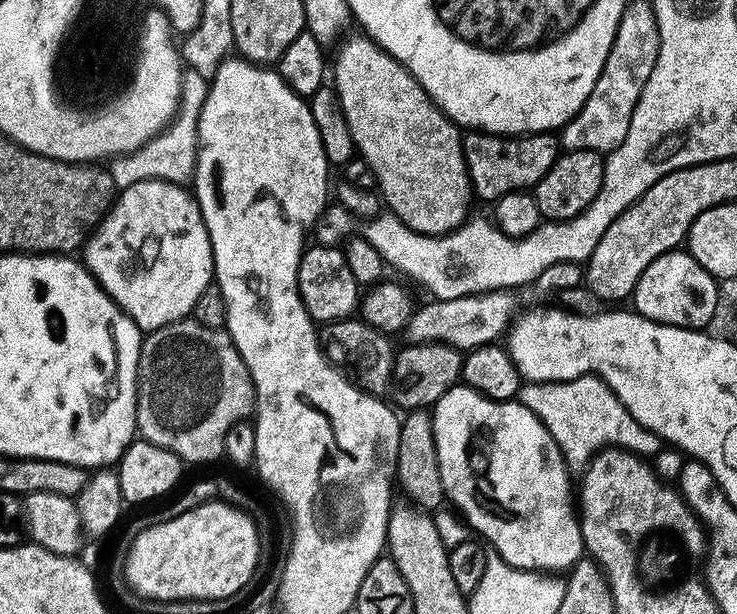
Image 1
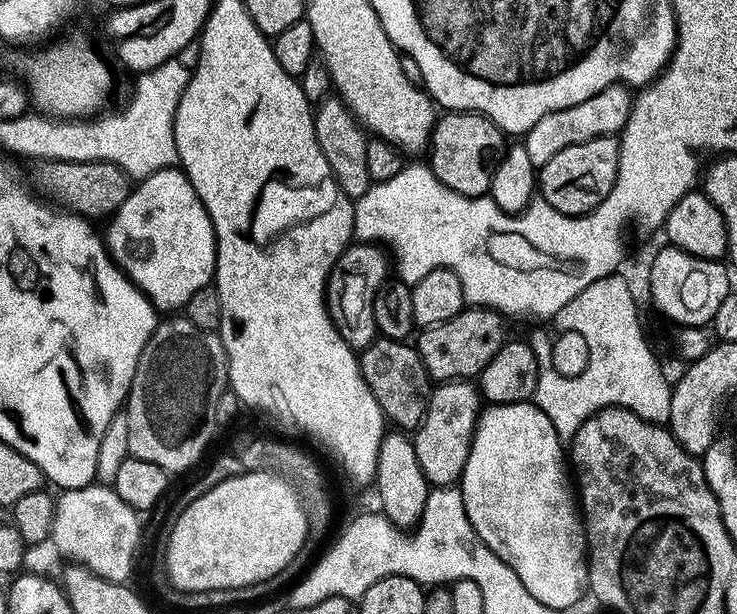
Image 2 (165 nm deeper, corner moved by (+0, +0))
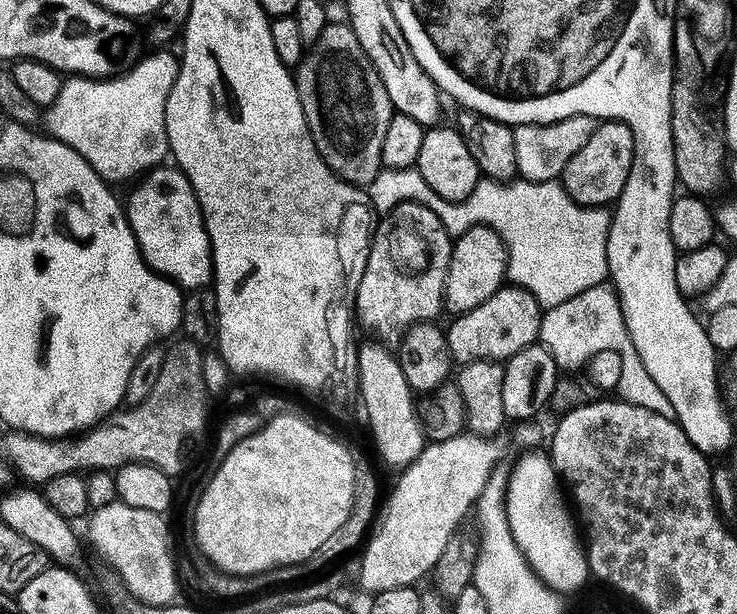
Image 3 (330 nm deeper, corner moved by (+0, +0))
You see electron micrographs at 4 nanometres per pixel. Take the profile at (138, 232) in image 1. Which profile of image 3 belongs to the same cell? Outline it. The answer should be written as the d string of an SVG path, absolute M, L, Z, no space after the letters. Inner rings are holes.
M157 166L140 182L132 197L126 200L126 211L128 225L144 261L159 276L173 280L181 289L205 287L213 279L212 243L204 225L200 203L186 174L175 166Z

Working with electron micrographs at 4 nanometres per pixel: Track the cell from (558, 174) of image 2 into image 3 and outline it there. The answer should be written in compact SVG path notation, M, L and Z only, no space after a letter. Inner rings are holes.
M606 120L597 123L594 134L590 134L586 146L566 162L562 173L562 183L569 201L573 205L585 208L603 208L619 200L622 190L626 186L626 178L630 178L630 166L634 158L634 134L629 124L624 124L620 120Z

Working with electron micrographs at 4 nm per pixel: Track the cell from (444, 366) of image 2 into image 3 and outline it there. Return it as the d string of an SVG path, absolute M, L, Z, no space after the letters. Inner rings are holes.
M515 286L500 288L494 294L490 294L490 298L486 298L486 302L482 302L482 306L474 306L474 310L466 310L451 321L452 325L447 325L446 335L453 361L466 365L475 360L498 360L501 362L509 360L514 354L518 354L518 350L539 341L541 317L542 305L536 301L534 294L528 292L528 289Z

